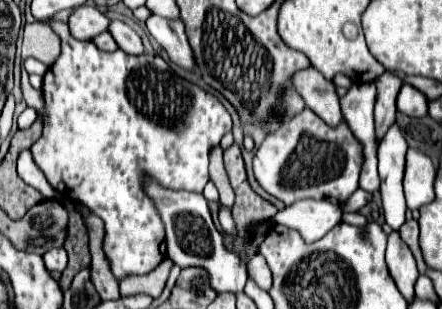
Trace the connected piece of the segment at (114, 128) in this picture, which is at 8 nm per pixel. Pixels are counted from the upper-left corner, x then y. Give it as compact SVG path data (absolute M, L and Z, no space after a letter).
M53 21L51 27L61 37L61 57L49 67L49 71L43 77L43 95L45 95L47 121L43 125L41 139L31 147L33 159L41 167L41 171L45 173L47 181L51 183L51 187L55 191L59 191L61 195L65 195L71 201L87 205L97 217L101 217L105 221L105 243L103 243L103 249L105 249L105 255L107 255L107 259L111 263L111 271L113 271L113 275L117 279L121 279L125 275L131 275L131 273L135 273L135 275L149 273L149 271L153 271L165 259L167 249L165 249L165 225L161 221L159 211L155 209L153 199L143 191L143 179L151 177L161 187L171 189L171 191L185 189L185 191L193 191L193 193L203 193L203 187L209 181L209 171L207 171L207 167L209 167L209 153L211 153L213 147L217 147L221 143L223 135L231 131L231 117L229 117L227 109L223 107L223 103L215 95L203 91L199 85L193 85L193 83L185 81L185 79L181 79L159 55L145 55L145 53L143 55L129 55L129 53L125 53L121 49L117 49L113 53L105 53L105 51L97 49L91 41L79 41L79 39L71 37L71 33L67 29L67 23Z

